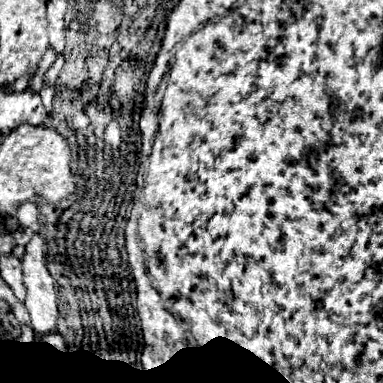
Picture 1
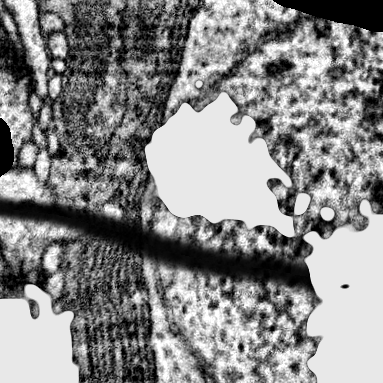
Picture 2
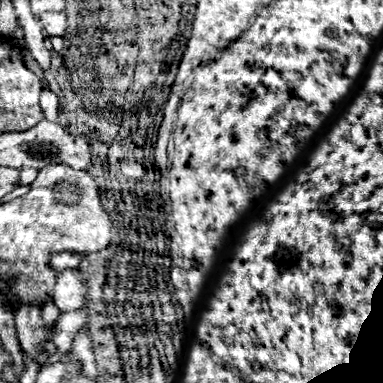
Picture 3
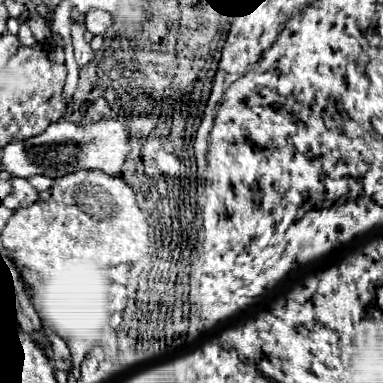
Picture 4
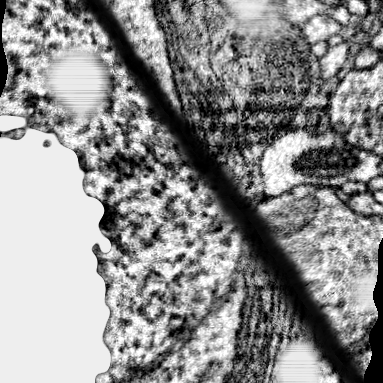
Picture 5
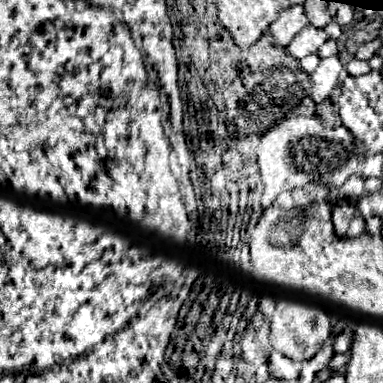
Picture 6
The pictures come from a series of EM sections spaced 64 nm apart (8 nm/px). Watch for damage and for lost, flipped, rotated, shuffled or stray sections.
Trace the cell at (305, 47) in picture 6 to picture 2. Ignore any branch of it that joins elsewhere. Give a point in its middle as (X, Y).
(58, 43)

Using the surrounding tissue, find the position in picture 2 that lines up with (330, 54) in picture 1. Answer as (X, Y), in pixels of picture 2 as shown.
(320, 121)

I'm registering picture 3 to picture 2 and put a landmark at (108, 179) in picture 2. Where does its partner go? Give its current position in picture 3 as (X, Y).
(119, 137)

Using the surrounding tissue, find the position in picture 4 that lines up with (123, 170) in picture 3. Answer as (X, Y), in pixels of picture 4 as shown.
(155, 164)

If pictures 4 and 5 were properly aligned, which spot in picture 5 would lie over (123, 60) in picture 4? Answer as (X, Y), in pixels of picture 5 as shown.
(285, 58)

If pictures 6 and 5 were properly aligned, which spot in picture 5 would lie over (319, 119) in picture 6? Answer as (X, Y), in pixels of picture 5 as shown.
(310, 128)

